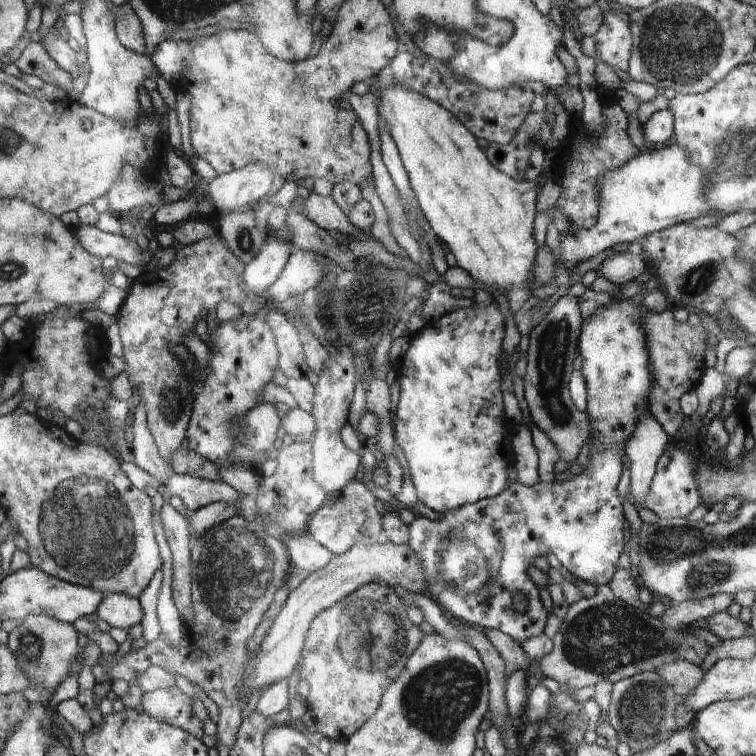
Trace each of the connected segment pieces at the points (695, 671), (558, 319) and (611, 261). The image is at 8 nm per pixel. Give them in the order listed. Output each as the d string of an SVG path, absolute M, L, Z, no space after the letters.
M682 660L662 664L655 672L658 672L658 676L674 688L674 692L681 699L690 698L692 692L698 688L700 680L704 678L704 671L700 665Z
M564 295L548 314L530 330L523 346L528 358L524 381L524 396L533 421L558 450L564 462L574 463L582 446L590 440L591 426L584 409L577 407L569 393L572 362L579 356L579 336L583 318L578 297Z
M627 250L608 256L598 267L599 275L620 285L636 280L645 271L648 271L648 266L644 257L631 254Z

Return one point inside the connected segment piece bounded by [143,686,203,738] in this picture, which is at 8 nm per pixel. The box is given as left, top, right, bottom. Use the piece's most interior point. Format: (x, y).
(171, 705)

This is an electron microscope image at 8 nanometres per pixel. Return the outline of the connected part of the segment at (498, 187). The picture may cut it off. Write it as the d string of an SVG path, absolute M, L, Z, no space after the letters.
M394 80L391 88L380 90L380 96L378 114L394 139L416 202L438 239L448 244L462 273L468 272L474 281L494 288L532 284L537 254L533 222L541 187L534 181L517 181L502 174L478 148L474 134L456 116L438 102L414 92L414 88L410 90L408 84L404 86Z

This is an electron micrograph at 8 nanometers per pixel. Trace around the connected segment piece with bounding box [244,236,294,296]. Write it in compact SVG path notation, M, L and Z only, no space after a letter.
M274 236L268 238L256 258L245 265L244 284L258 296L262 296L276 282L282 267L287 263L294 248Z

